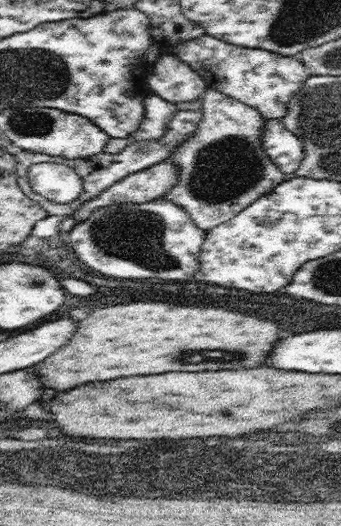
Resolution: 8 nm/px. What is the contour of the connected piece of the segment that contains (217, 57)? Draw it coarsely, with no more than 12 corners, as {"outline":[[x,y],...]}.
{"outline":[[209,34],[173,54],[209,88],[281,119],[311,75]]}

